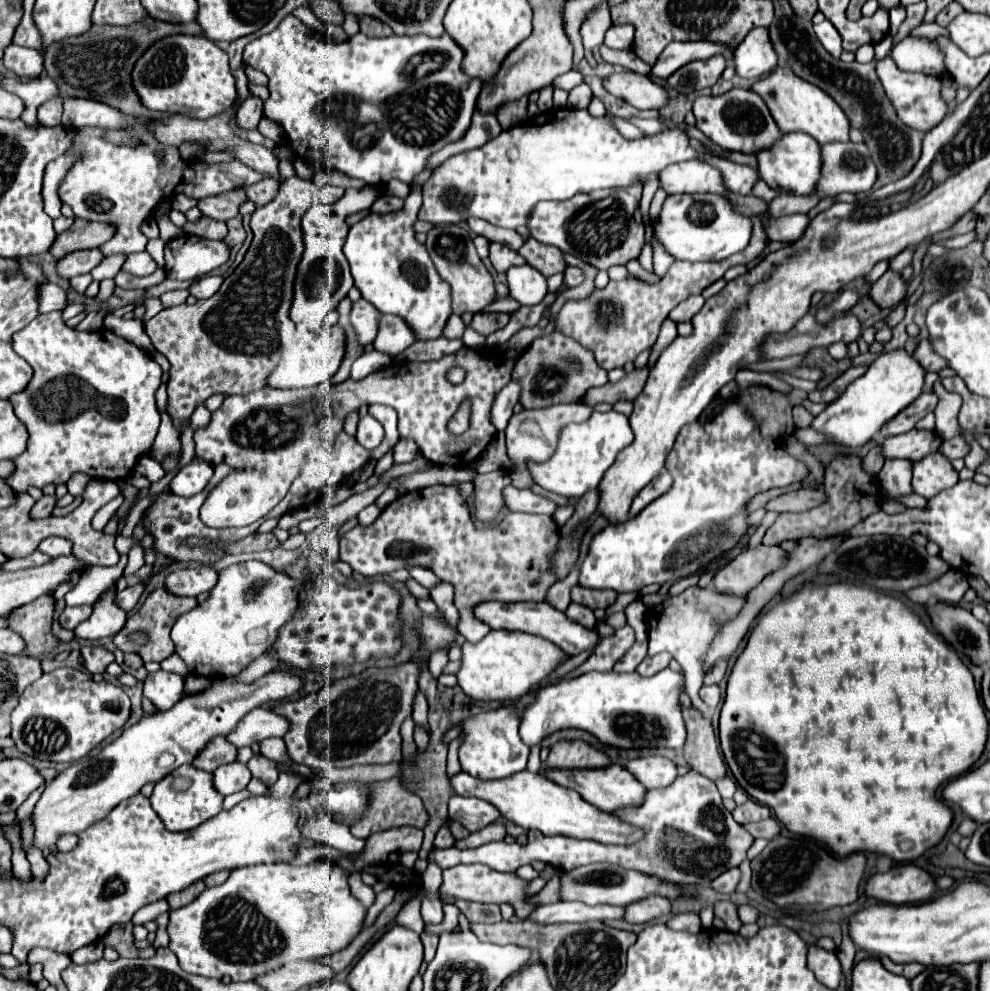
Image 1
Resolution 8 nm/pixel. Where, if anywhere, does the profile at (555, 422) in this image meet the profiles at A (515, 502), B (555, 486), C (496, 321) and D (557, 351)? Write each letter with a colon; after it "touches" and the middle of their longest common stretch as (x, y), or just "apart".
A: touches (519, 488)
B: touches (556, 447)
C: apart
D: touches (553, 405)

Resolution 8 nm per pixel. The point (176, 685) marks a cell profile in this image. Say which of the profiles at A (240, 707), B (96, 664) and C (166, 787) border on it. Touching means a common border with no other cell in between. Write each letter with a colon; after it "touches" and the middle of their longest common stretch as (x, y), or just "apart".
A: touches (170, 707)
B: apart
C: apart

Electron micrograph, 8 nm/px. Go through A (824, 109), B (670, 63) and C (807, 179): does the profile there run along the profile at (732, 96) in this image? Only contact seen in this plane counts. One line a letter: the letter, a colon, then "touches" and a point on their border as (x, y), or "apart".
A: touches (767, 107)
B: apart
C: touches (770, 145)

